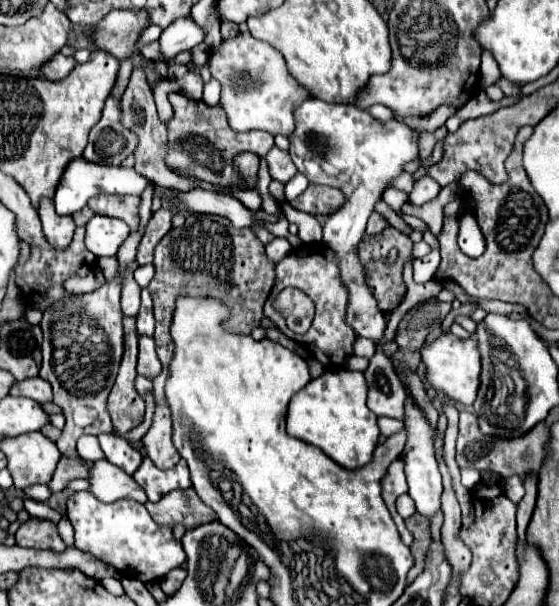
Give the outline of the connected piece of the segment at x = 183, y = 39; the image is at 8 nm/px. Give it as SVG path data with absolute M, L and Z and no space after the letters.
M191 17L177 19L177 23L171 23L167 29L163 29L159 37L161 59L155 59L153 63L167 63L181 51L189 51L201 41L203 41L203 31L195 25Z

